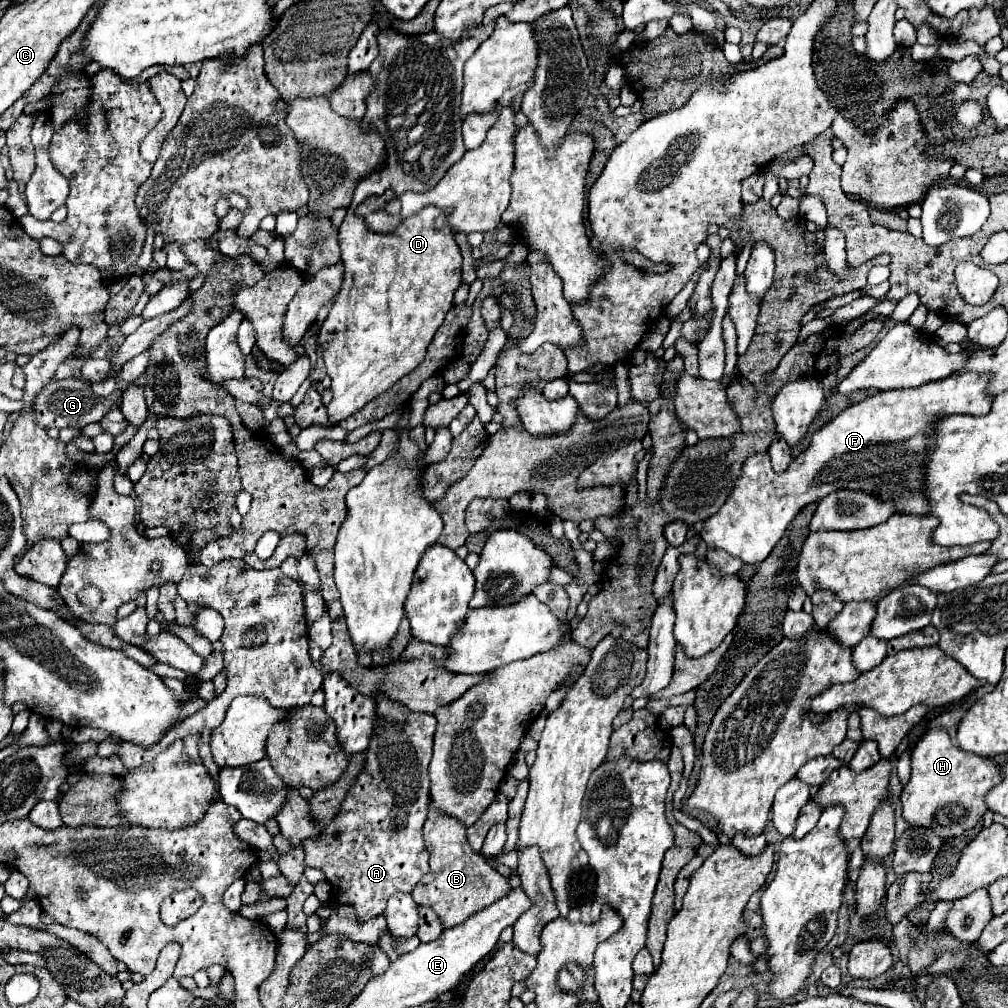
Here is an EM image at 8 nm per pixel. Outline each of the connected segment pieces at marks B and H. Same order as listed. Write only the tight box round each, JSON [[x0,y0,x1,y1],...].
[[413,805,511,929],[903,729,1001,837]]

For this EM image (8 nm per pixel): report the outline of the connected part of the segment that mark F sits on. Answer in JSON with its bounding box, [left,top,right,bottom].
[701,373,993,563]

